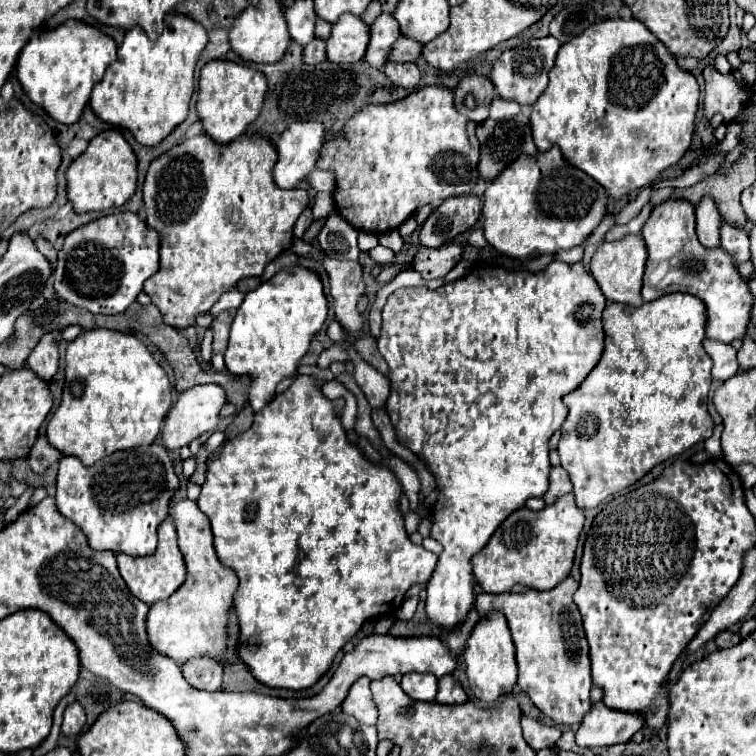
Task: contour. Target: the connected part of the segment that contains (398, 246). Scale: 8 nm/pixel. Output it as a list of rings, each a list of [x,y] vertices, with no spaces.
[[[390,231],[390,235],[378,235],[378,241],[380,241],[380,245],[384,245],[396,253],[402,251],[402,247],[404,247],[404,241],[398,231]]]

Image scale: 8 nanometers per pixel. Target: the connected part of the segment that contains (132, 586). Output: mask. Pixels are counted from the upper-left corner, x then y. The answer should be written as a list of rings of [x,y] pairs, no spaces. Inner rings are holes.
[[[164,521],[158,527],[158,549],[152,555],[146,557],[130,557],[126,553],[118,553],[118,569],[122,579],[126,581],[128,589],[132,591],[134,597],[142,599],[146,605],[152,605],[160,599],[168,599],[182,583],[186,577],[186,563],[184,555],[178,549],[178,539],[176,539],[176,527],[172,521]]]

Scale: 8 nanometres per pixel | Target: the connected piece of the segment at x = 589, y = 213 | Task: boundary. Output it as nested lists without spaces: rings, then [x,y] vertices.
[[[552,145],[546,153],[518,157],[488,185],[484,193],[484,209],[482,209],[484,237],[500,253],[528,261],[542,253],[554,253],[558,249],[570,249],[582,245],[606,215],[606,203],[608,203],[606,189],[600,187],[600,183],[594,181],[584,171],[570,165],[562,157],[560,147]]]

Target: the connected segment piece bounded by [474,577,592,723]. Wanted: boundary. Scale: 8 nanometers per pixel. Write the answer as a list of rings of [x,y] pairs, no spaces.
[[[568,577],[552,591],[526,589],[524,593],[513,593],[510,589],[500,595],[480,593],[474,603],[482,619],[494,613],[502,613],[506,617],[516,645],[518,685],[554,723],[580,723],[592,705],[588,643],[584,637],[580,611],[572,601],[576,589],[578,583]]]

